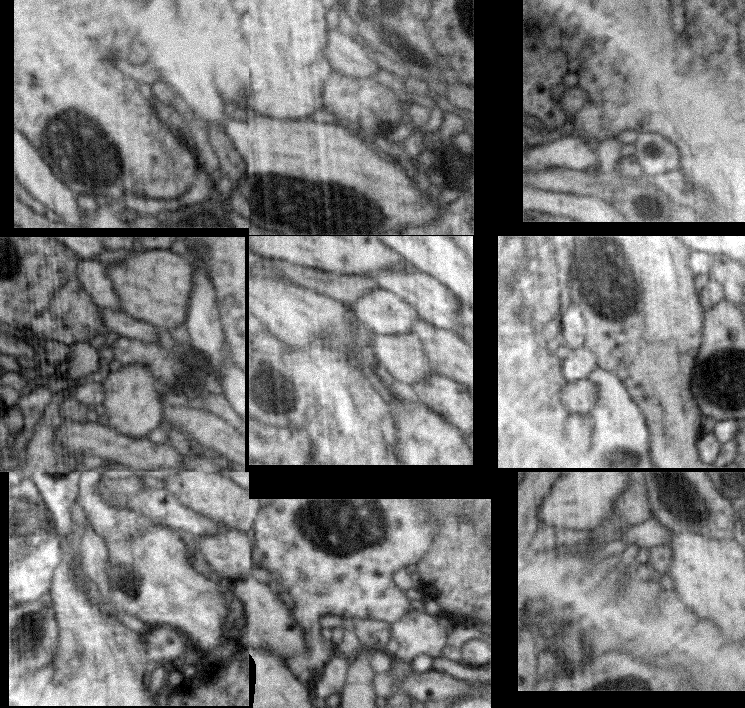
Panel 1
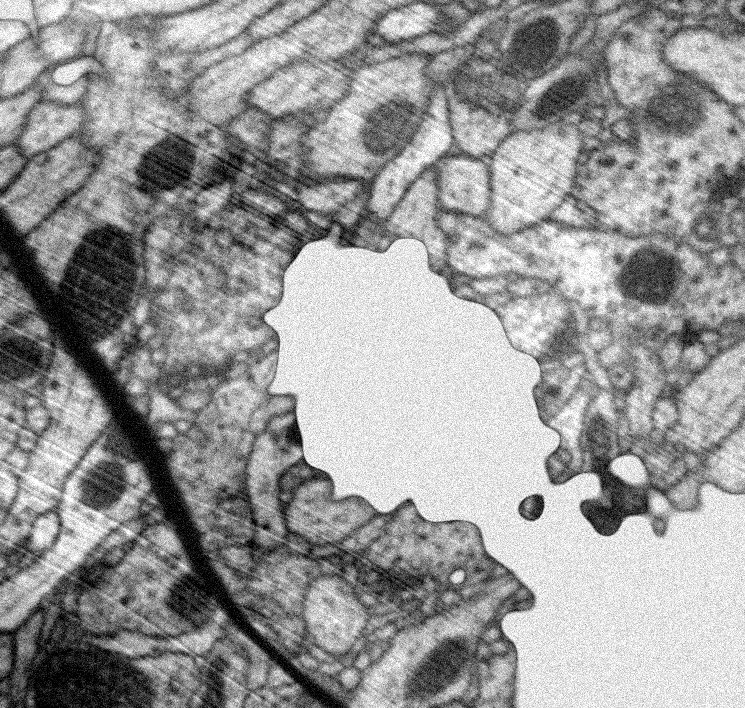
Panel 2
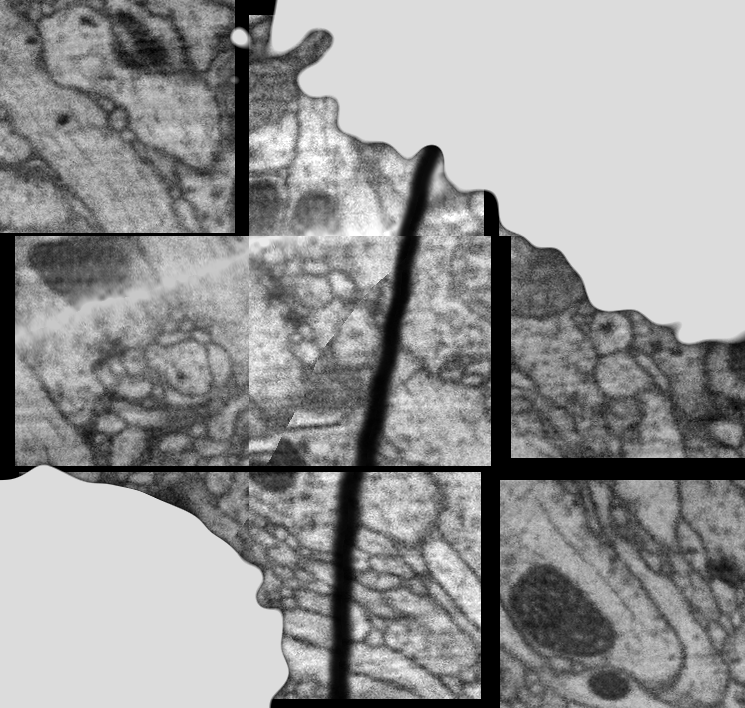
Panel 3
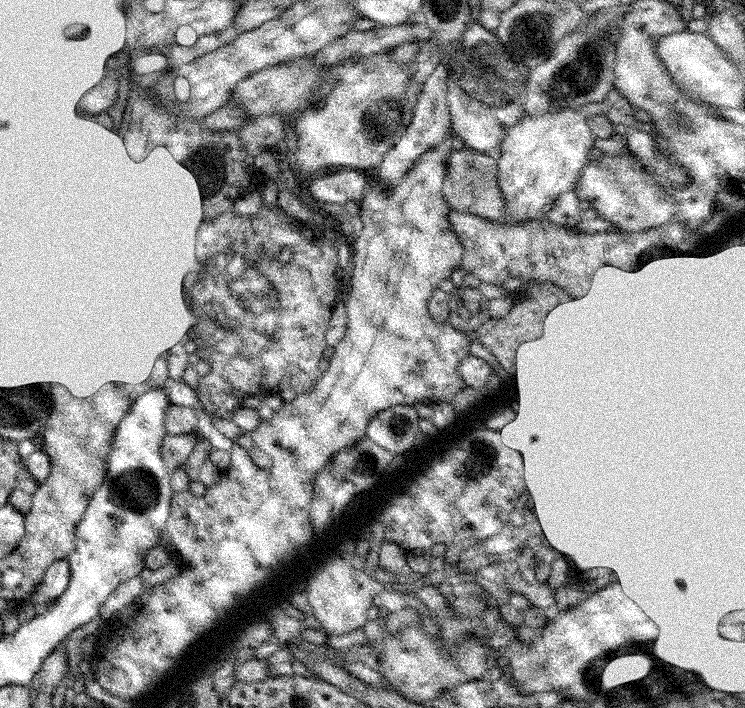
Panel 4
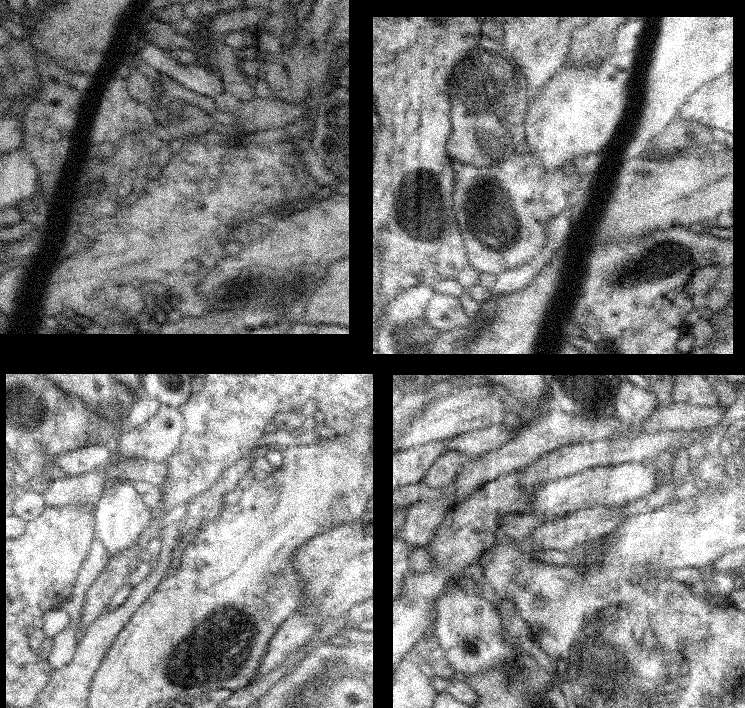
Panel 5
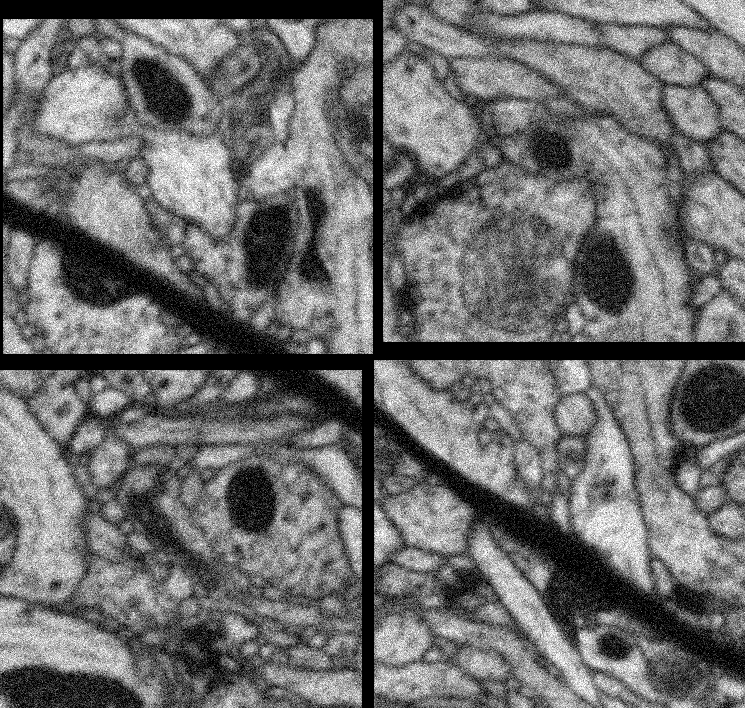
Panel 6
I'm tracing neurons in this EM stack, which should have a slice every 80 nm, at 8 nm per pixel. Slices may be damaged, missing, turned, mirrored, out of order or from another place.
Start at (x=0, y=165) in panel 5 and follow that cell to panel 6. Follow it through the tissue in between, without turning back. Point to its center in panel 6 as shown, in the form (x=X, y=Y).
(x=379, y=537)

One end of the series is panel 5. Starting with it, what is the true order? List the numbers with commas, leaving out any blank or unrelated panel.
5, 3, 6, 1, 4, 2

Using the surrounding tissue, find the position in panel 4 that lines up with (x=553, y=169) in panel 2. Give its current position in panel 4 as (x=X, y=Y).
(x=557, y=168)

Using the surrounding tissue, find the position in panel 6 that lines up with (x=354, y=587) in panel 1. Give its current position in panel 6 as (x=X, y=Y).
(x=129, y=335)

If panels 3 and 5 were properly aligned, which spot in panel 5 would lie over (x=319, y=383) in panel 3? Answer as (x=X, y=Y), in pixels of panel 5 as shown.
(x=83, y=33)

